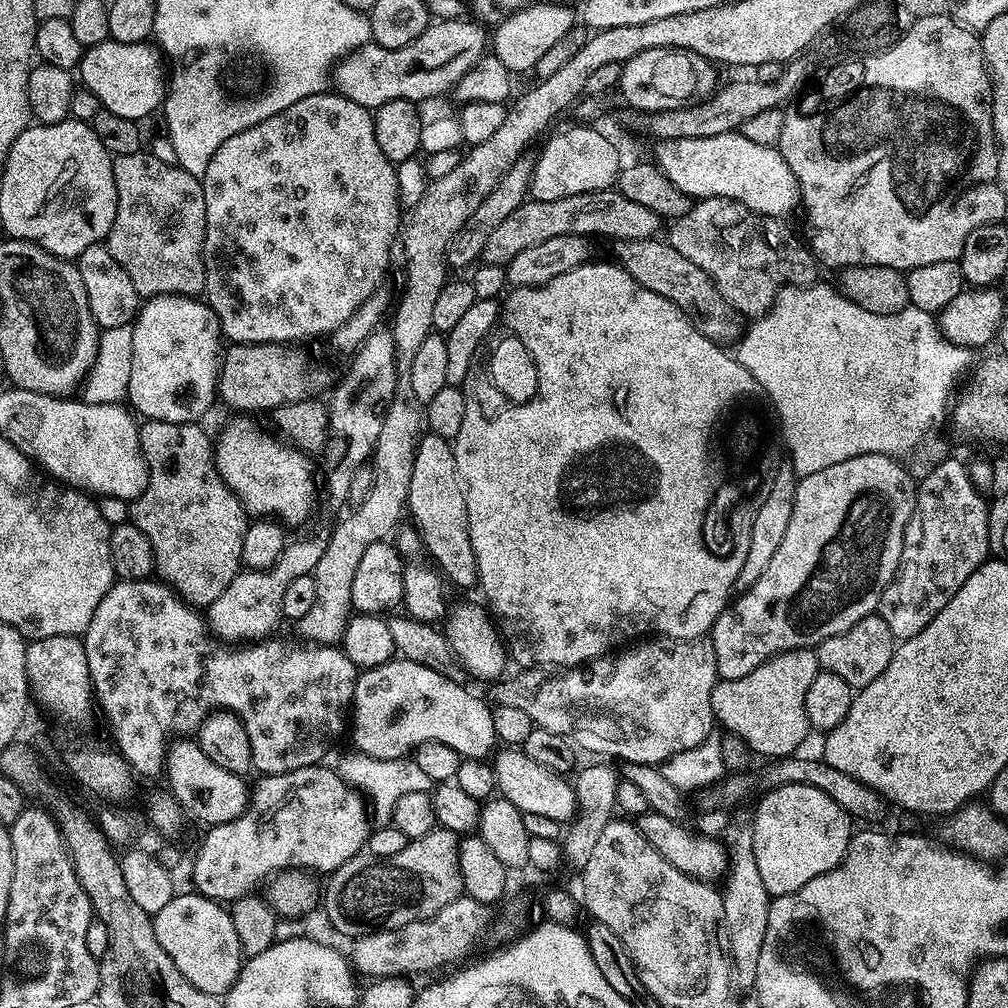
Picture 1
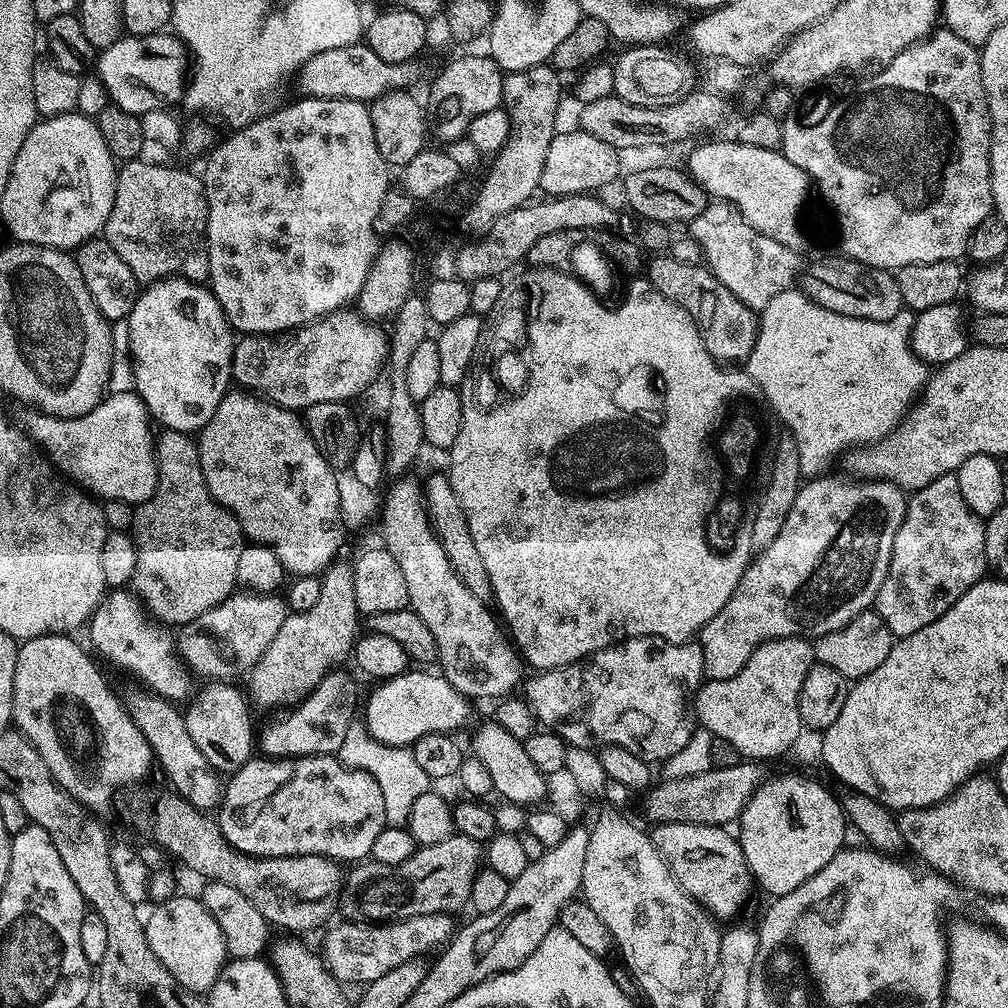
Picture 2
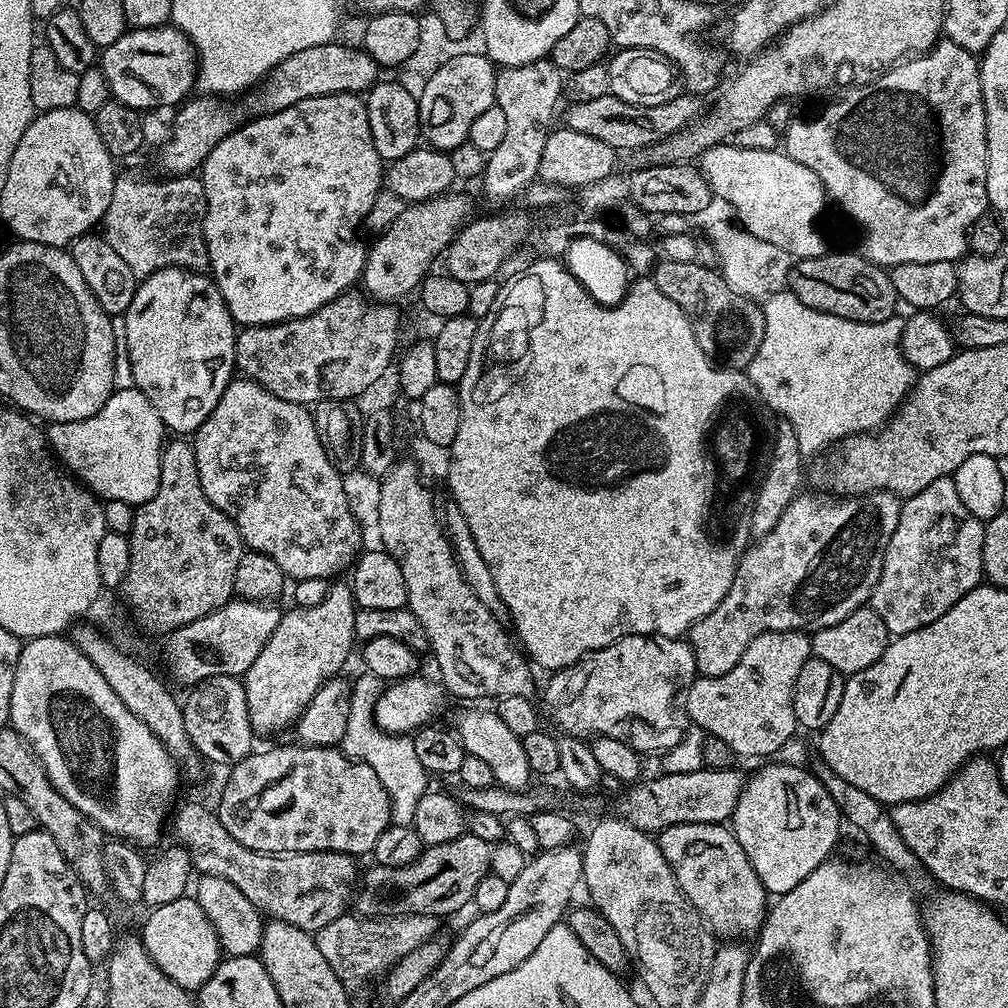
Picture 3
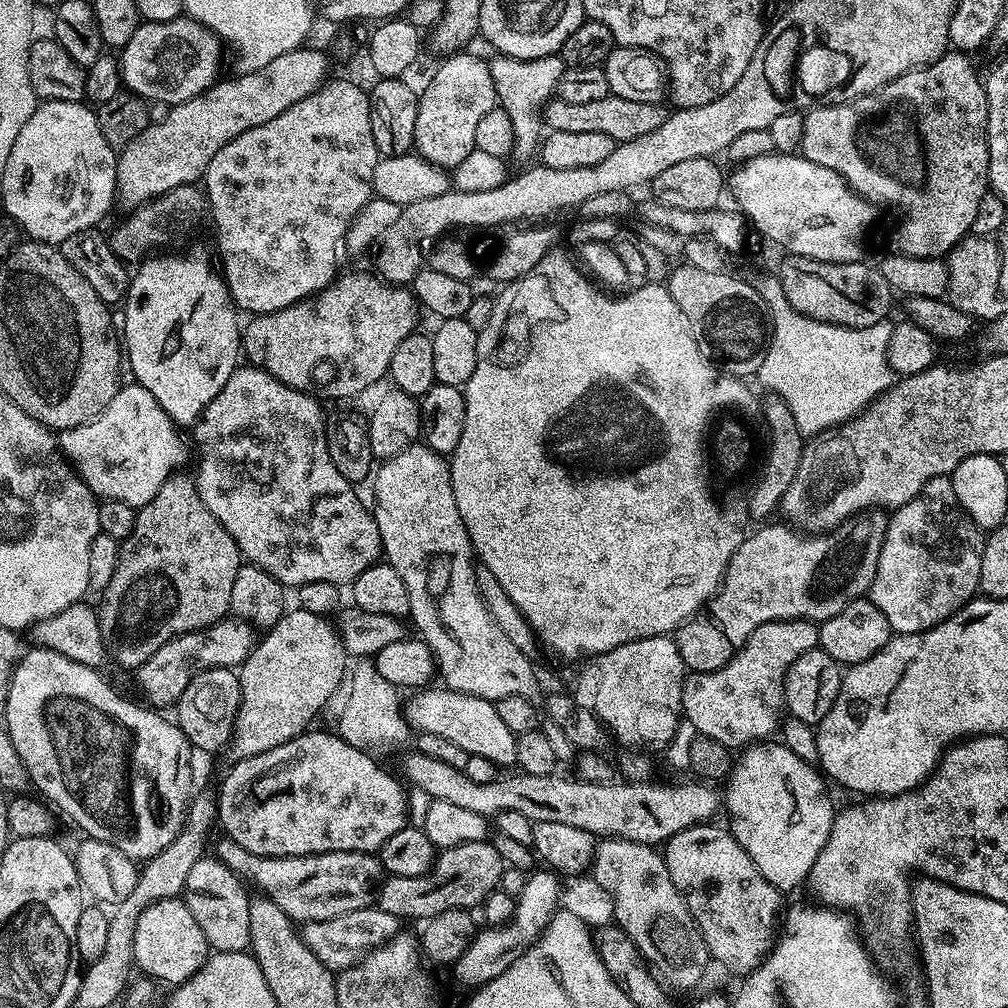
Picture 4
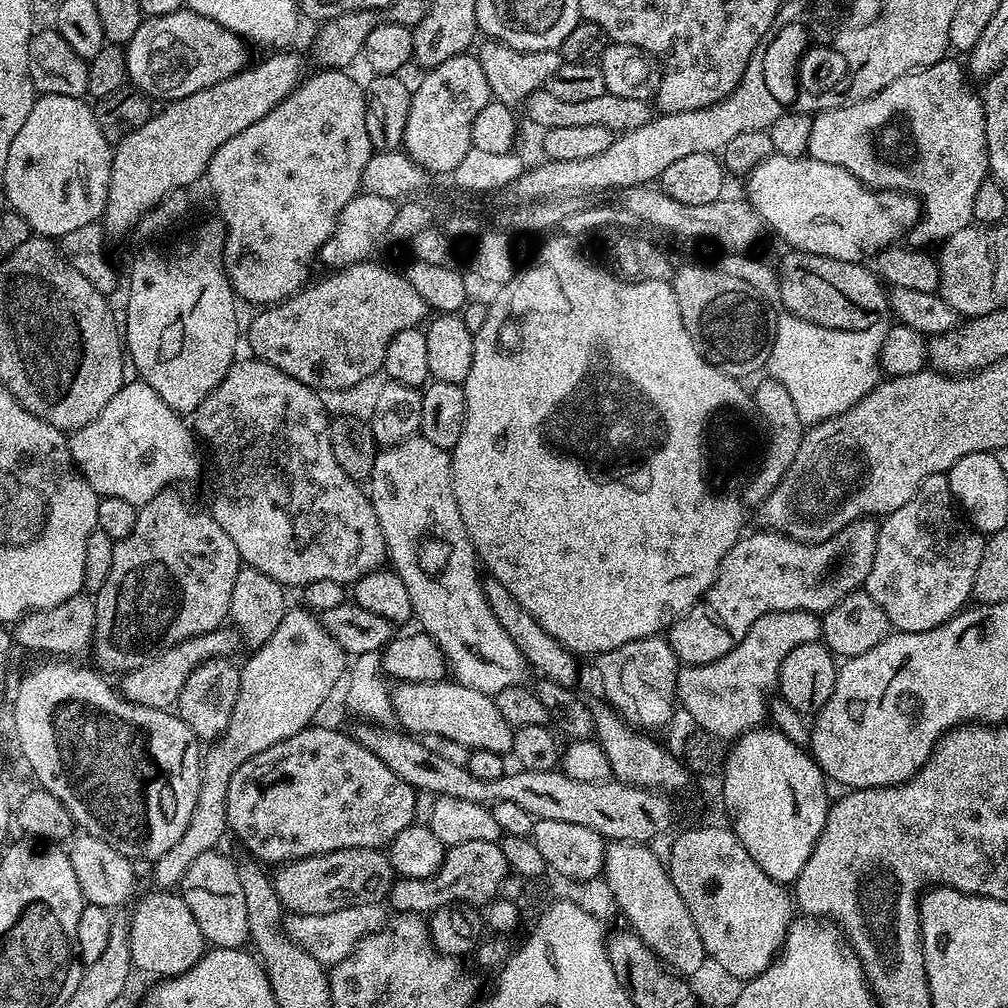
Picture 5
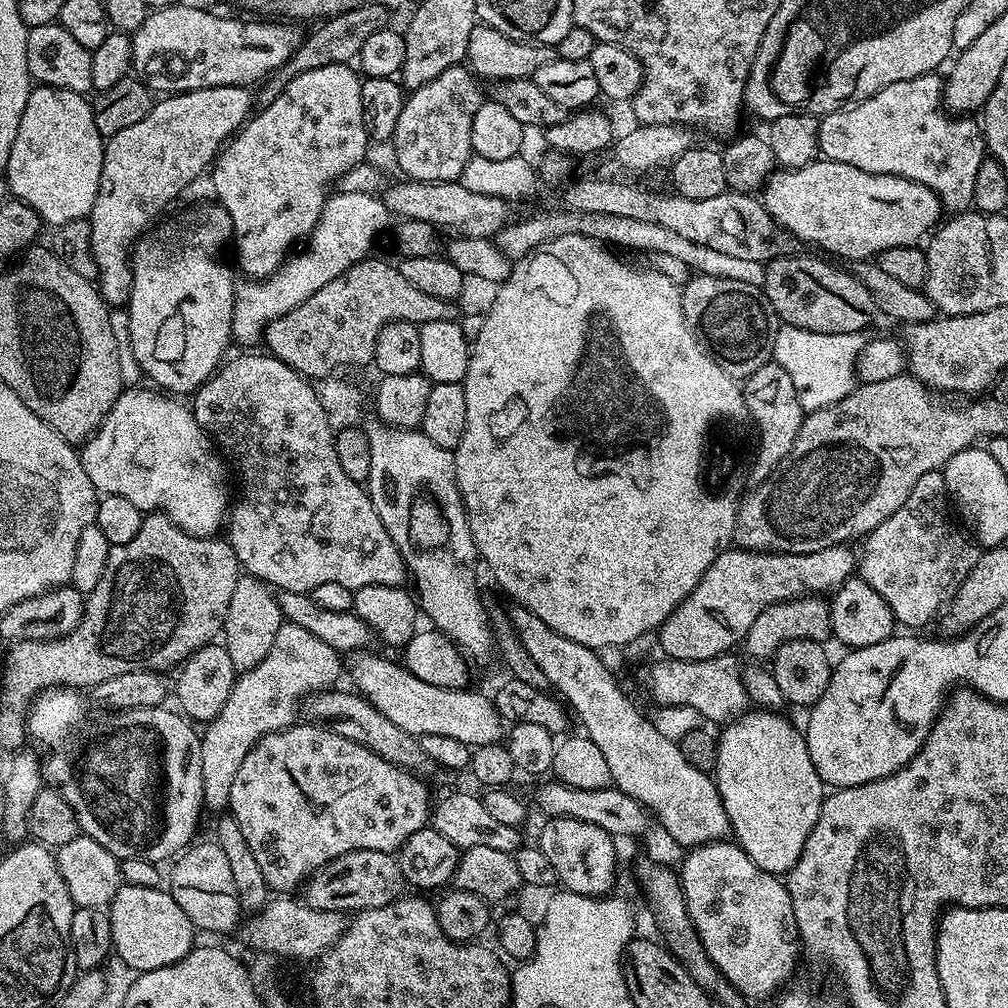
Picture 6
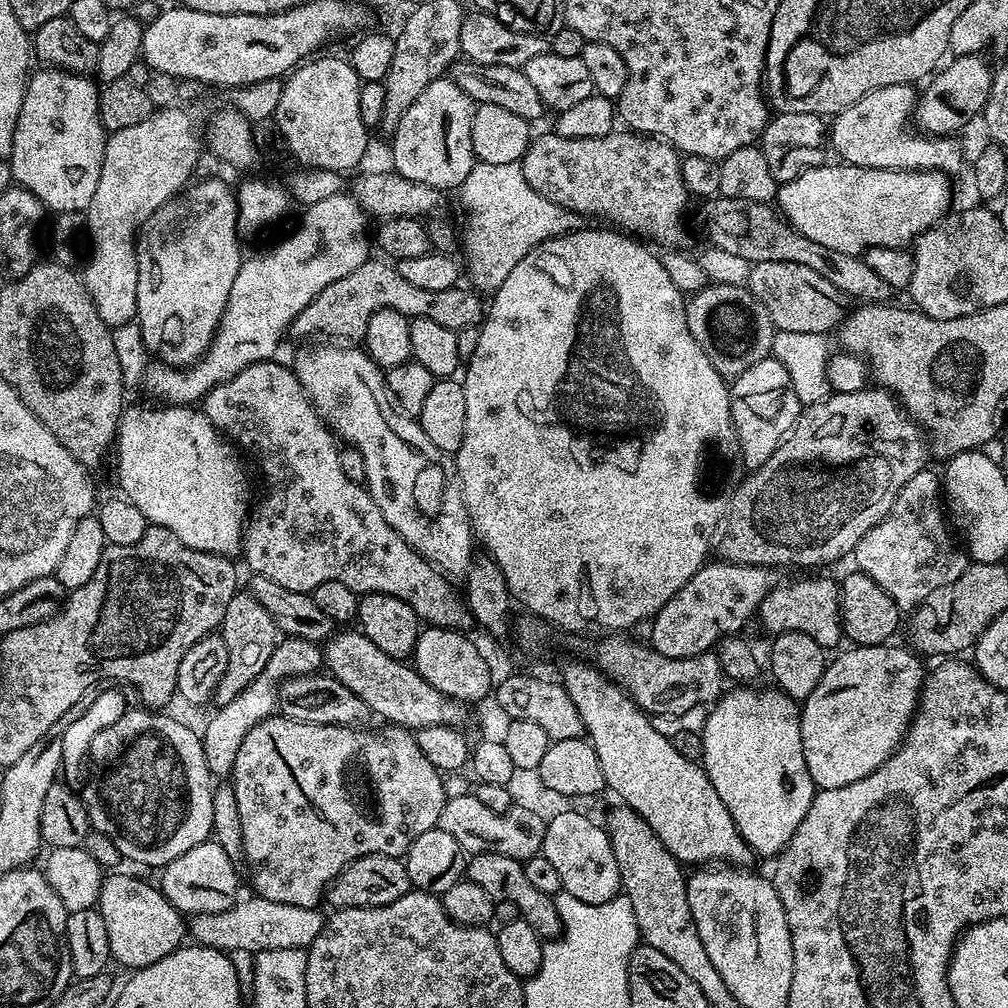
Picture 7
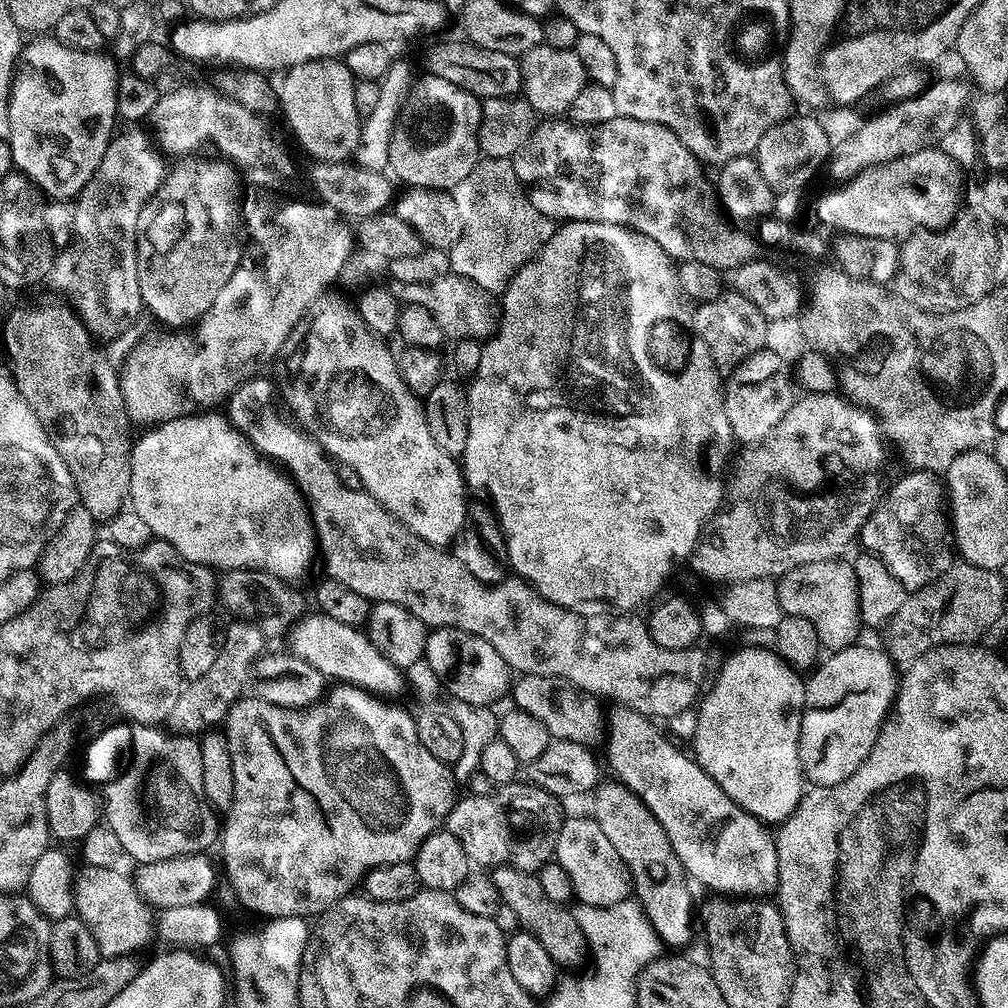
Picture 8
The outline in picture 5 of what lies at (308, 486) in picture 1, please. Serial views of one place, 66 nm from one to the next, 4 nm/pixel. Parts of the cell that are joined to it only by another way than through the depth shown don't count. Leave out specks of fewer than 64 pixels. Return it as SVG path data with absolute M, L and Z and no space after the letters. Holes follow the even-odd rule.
M237 359L230 366L226 378L222 378L222 382L218 382L214 391L206 394L206 398L196 407L194 413L195 435L203 443L205 440L212 447L213 496L210 515L218 522L218 526L222 526L222 530L226 530L226 535L234 542L241 561L247 567L262 570L262 574L270 574L270 578L274 578L289 589L303 589L305 584L318 582L318 578L327 578L330 582L351 586L355 584L359 576L383 569L386 564L388 547L384 545L384 535L380 529L380 523L374 514L374 506L365 489L363 492L360 489L363 487L357 481L349 478L346 470L342 470L342 466L338 466L338 462L334 462L334 450L330 450L330 434L328 433L330 412L324 409L324 404L320 401L321 393L315 388L290 378L288 374L282 374L282 370L270 366L265 360L247 359Z

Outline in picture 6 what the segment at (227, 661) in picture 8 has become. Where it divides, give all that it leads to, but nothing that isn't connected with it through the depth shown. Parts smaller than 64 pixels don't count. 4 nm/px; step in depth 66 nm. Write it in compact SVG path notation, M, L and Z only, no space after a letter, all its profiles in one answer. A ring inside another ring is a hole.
M242 574L234 586L234 595L230 597L230 610L226 610L222 643L234 662L237 673L249 672L274 646L274 638L285 623L280 609L277 593L264 581L253 576Z

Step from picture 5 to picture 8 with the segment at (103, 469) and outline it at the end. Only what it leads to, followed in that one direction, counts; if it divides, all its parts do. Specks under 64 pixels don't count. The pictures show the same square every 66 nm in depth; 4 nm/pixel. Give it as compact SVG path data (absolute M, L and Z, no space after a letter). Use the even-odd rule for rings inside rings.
M212 410L207 414L197 414L194 416L183 416L177 420L168 420L165 424L158 424L149 427L140 437L135 437L134 443L130 448L130 461L132 463L132 486L130 489L130 506L138 513L146 522L146 526L150 526L153 537L158 540L165 540L170 546L174 546L174 550L178 550L178 554L182 554L182 558L186 558L190 562L198 562L204 564L213 570L219 570L221 573L233 572L239 568L247 568L249 570L263 570L273 574L279 573L280 568L280 536L284 536L284 540L289 544L289 548L284 552L284 560L288 564L304 564L308 560L308 548L304 544L300 544L304 540L304 536L300 531L310 524L310 517L304 498L300 495L295 484L291 479L273 461L260 455L260 451L243 436L234 425L228 423L227 415L221 414L219 411Z

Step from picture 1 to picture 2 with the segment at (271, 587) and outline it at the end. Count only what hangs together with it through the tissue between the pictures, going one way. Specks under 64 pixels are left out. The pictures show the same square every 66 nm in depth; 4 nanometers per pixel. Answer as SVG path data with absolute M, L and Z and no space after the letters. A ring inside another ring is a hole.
M237 590L222 601L218 606L214 606L210 610L206 610L206 614L202 614L198 618L194 618L188 624L183 625L178 632L178 642L184 658L188 661L189 667L193 671L198 672L198 670L200 670L206 676L212 676L208 678L232 678L228 676L238 676L242 672L244 672L244 674L251 673L254 665L262 658L262 654L266 654L266 650L270 646L270 642L274 642L274 638L278 634L278 629L282 626L282 622L286 622L286 618L290 615L290 609L286 603L285 597L283 595L276 595L280 594L269 594L264 590L257 592L252 590Z

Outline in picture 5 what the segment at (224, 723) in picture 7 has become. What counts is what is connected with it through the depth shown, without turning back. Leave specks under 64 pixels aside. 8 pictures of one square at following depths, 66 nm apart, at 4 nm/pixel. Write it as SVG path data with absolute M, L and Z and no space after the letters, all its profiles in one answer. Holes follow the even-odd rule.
M300 606L289 607L282 622L278 622L278 630L274 630L274 634L270 634L267 642L255 649L251 655L252 657L240 668L240 689L238 698L234 702L234 710L230 714L230 722L222 735L211 741L203 753L198 802L194 806L194 814L190 814L190 822L186 826L182 838L178 838L178 842L174 846L170 846L170 850L166 850L166 854L156 857L151 865L157 889L168 890L179 885L190 862L194 862L194 858L198 858L198 854L213 851L219 845L216 843L223 838L224 832L229 831L226 798L230 790L230 778L234 778L238 766L242 766L247 760L262 754L262 750L270 750L270 746L278 746L278 742L286 742L286 738L294 738L294 734L309 727L315 721L312 719L319 714L320 707L331 698L336 683L340 684L346 676L346 657L342 646L338 646L338 642L334 642L334 638L330 638L323 623L311 611Z

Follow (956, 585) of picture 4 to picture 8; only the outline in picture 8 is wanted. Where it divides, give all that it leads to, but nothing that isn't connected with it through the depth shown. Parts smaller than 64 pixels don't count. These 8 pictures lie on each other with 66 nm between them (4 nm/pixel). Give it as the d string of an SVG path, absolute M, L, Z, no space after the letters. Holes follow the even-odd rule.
M908 470L891 488L892 485L862 526L858 544L865 553L875 556L904 589L913 593L951 570L958 556L946 511L946 488L937 473L919 470Z

